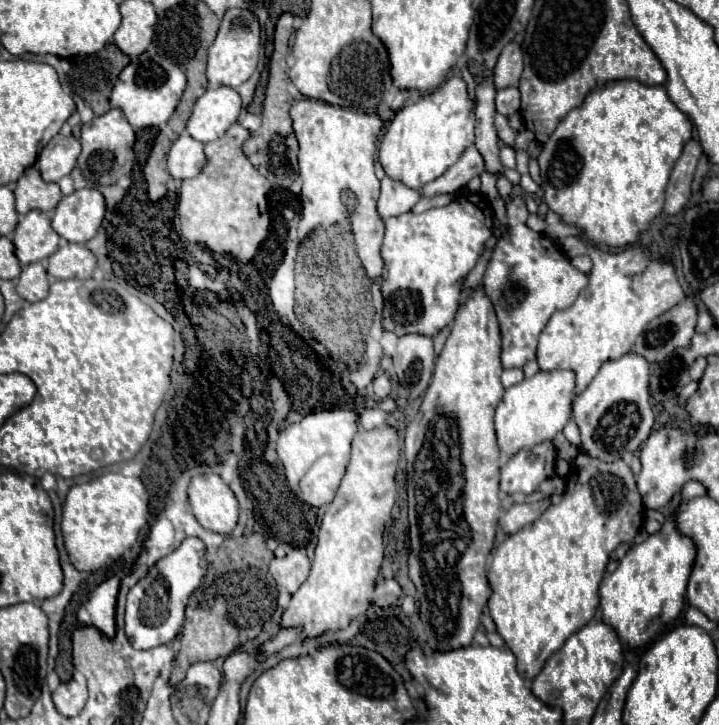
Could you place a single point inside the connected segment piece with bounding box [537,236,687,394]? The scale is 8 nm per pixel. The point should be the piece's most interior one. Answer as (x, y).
(626, 290)

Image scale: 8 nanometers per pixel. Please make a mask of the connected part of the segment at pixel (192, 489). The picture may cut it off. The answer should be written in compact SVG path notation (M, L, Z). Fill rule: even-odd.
M193 476L187 494L191 512L205 530L229 534L237 526L237 498L231 492L231 488L221 480L221 476Z

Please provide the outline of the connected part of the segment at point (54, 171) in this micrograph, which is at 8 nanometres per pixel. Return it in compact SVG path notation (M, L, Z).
M57 134L41 150L35 166L45 182L59 182L59 178L67 176L75 168L79 152L81 152L81 144L75 136Z

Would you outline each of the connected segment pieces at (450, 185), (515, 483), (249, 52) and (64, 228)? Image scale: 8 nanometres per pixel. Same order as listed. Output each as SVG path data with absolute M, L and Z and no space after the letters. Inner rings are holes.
M471 146L461 154L457 164L453 164L437 180L429 182L421 194L425 198L433 198L433 196L441 196L441 194L457 194L473 176L479 176L483 170L485 170L483 158L477 152L477 148Z
M543 442L535 448L521 450L501 466L499 490L505 494L533 494L539 484L553 476L555 448L551 442Z
M231 8L225 12L221 20L219 34L215 42L209 46L207 56L207 80L209 88L241 88L245 80L255 72L257 58L259 58L259 24L257 18L249 10Z
M97 188L75 190L63 196L51 214L53 230L77 244L85 244L97 234L97 228L105 214L105 200Z

